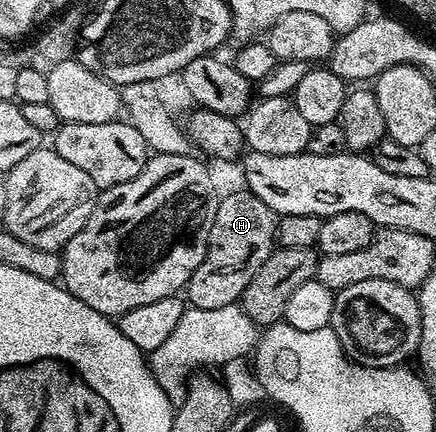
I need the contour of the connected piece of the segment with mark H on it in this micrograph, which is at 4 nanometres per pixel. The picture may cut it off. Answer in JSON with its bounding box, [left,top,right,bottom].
[185,187,277,309]

